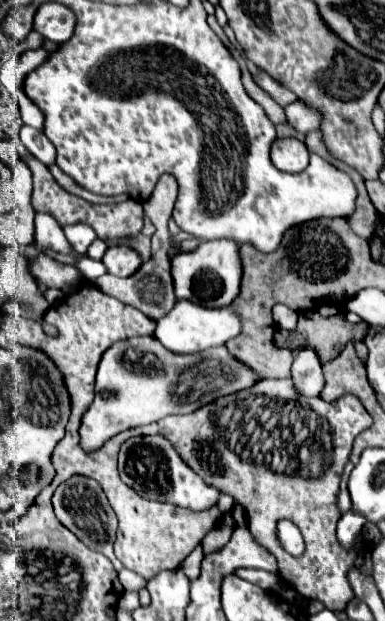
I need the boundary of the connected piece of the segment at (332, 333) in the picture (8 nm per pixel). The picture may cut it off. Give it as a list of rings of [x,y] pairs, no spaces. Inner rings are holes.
[[[308,310],[308,312],[300,314],[296,330],[292,330],[292,332],[278,330],[276,332],[276,344],[282,346],[282,348],[296,348],[296,346],[304,346],[306,348],[306,346],[312,346],[312,348],[318,350],[320,360],[328,362],[328,360],[334,360],[350,340],[364,340],[366,332],[368,332],[368,324],[350,324],[346,320],[346,316],[340,314],[340,312],[336,316],[322,318],[316,310]]]

